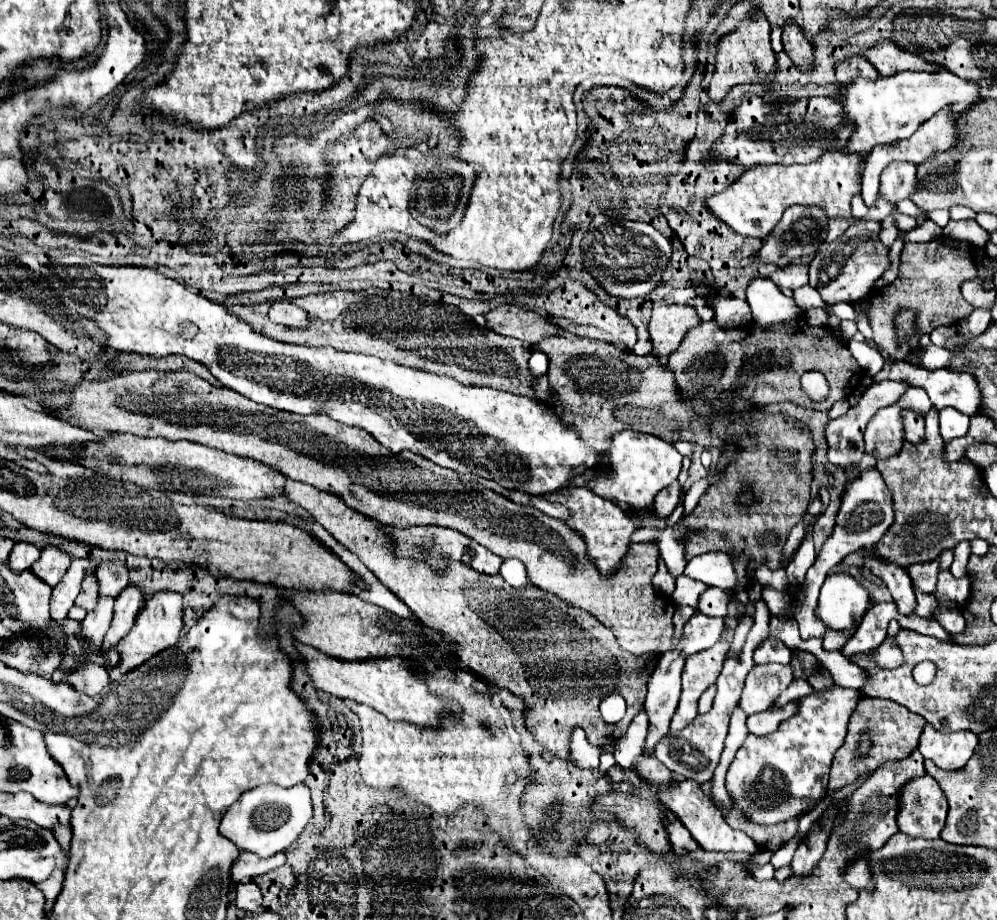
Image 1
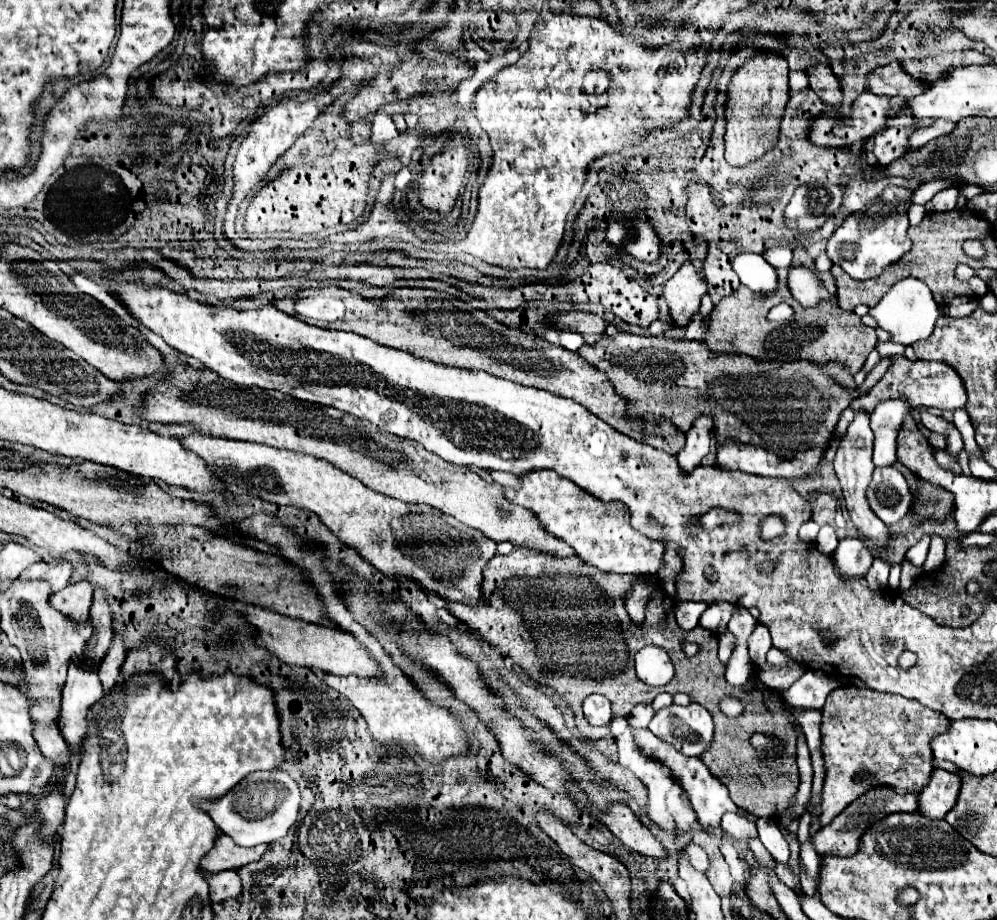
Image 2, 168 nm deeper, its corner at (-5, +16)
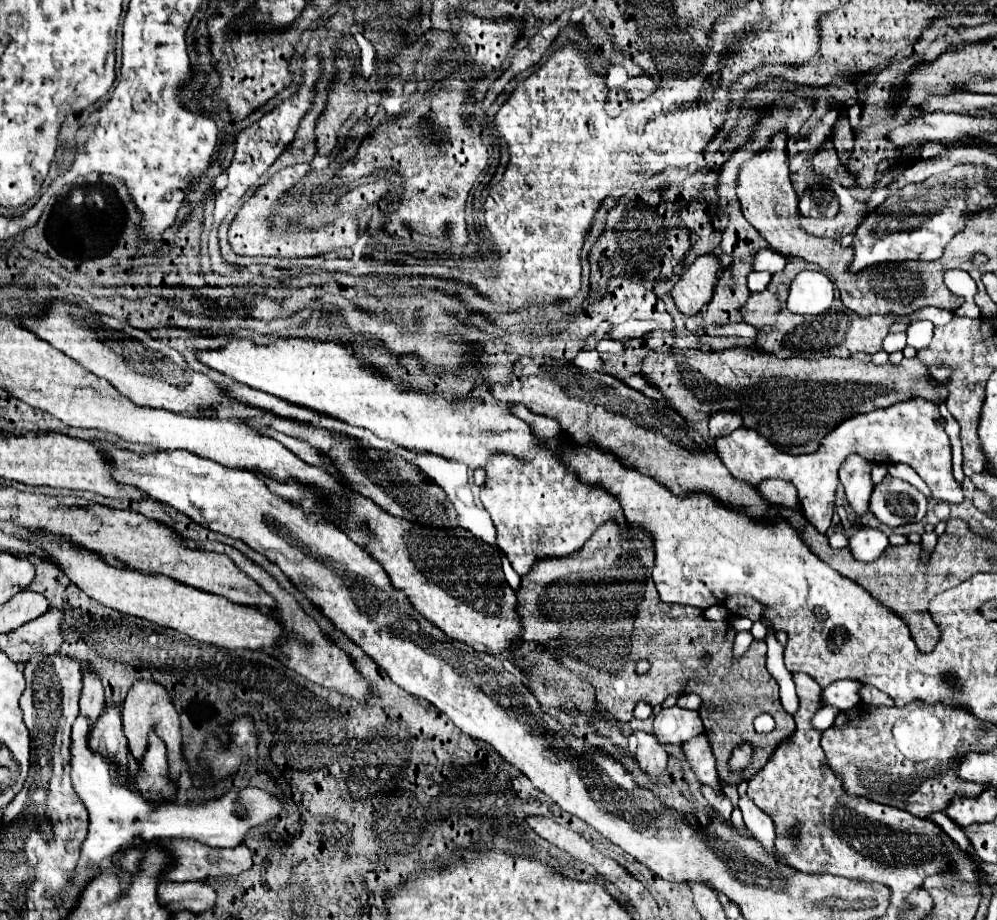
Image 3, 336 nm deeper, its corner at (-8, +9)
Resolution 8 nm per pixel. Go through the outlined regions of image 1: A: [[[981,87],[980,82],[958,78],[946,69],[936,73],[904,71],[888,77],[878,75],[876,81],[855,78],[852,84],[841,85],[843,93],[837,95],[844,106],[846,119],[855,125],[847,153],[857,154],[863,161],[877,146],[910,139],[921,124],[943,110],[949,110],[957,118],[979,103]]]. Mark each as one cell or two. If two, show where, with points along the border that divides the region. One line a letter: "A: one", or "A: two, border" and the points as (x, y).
A: one

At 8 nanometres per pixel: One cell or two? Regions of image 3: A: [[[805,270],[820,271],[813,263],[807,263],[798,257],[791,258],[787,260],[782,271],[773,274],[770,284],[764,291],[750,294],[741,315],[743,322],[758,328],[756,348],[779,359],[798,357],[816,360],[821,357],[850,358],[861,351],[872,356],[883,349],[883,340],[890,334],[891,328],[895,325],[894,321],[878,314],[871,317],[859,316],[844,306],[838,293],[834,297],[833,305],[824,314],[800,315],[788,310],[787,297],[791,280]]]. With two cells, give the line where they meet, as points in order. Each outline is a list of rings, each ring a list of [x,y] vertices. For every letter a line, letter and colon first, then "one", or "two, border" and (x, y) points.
A: one

